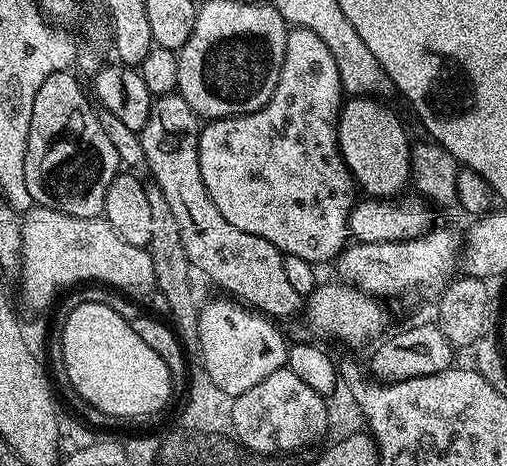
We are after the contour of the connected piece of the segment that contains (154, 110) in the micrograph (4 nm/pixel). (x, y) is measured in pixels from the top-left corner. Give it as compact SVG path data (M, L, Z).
M178 91L167 93L163 97L154 98L151 102L149 119L145 123L143 132L139 134L140 143L144 147L147 160L146 168L151 169L150 176L160 185L168 200L169 209L173 211L174 220L181 233L182 246L192 266L199 269L215 285L220 285L232 298L238 299L243 305L250 307L272 319L291 317L302 310L305 298L297 295L296 289L289 284L285 276L284 254L273 243L261 239L261 235L249 235L249 231L241 231L241 227L233 227L221 211L217 211L217 203L209 195L205 183L201 179L201 163L199 162L199 131L201 118L185 103L185 99Z

